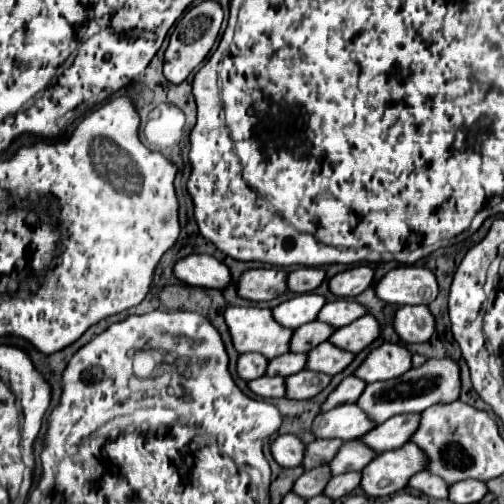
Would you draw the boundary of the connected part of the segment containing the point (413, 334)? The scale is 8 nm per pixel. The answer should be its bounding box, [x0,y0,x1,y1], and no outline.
[395,306,435,342]

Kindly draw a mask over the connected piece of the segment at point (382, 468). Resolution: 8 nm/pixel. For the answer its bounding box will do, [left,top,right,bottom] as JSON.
[361,444,429,496]

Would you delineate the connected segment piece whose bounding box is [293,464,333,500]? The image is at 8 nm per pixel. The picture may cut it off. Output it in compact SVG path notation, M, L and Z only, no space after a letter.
M321 464L321 466L317 466L317 468L313 468L313 470L307 470L297 482L295 482L295 486L293 486L293 492L295 494L301 494L301 498L313 498L313 496L317 496L317 494L321 494L323 490L325 490L325 486L327 486L327 482L331 480L331 468L329 468L329 464Z

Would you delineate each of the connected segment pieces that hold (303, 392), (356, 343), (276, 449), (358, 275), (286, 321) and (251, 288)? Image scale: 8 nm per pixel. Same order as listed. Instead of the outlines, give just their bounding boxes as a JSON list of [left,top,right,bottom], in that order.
[[287,370,331,400],[329,314,381,354],[271,434,305,468],[329,266,375,298],[273,294,327,330],[237,268,287,302]]

